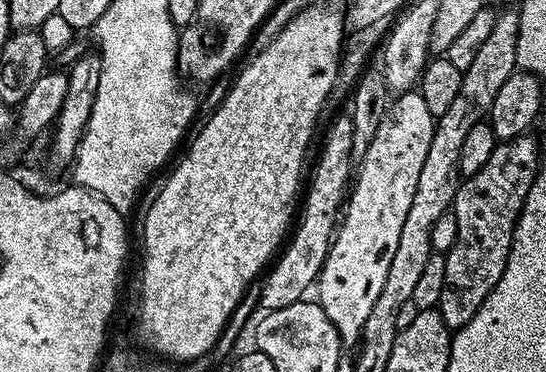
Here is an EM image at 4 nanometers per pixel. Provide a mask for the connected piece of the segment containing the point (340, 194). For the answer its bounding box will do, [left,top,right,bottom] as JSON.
[261,116,355,312]

